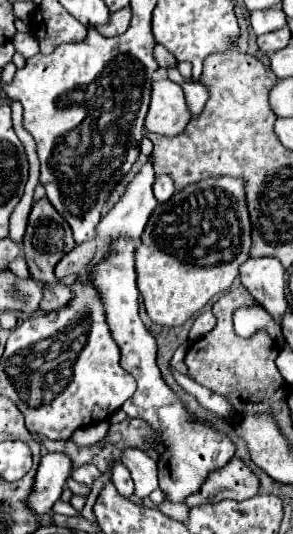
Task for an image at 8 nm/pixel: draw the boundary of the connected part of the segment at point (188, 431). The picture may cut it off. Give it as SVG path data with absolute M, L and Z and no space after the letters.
M128 236L114 240L110 252L98 264L94 264L94 268L88 274L66 276L64 280L60 280L60 284L72 288L74 282L84 282L96 290L104 306L104 316L110 334L120 348L120 366L126 372L130 372L138 382L136 392L124 402L122 410L130 418L146 420L154 428L154 432L162 436L166 450L158 458L160 490L164 492L168 502L184 502L188 496L196 494L202 488L210 472L220 470L224 464L230 462L230 458L236 452L236 446L224 432L220 432L204 420L194 418L194 414L188 412L184 402L176 396L176 392L164 382L160 368L156 364L156 340L138 316L134 246L134 240L130 240Z

